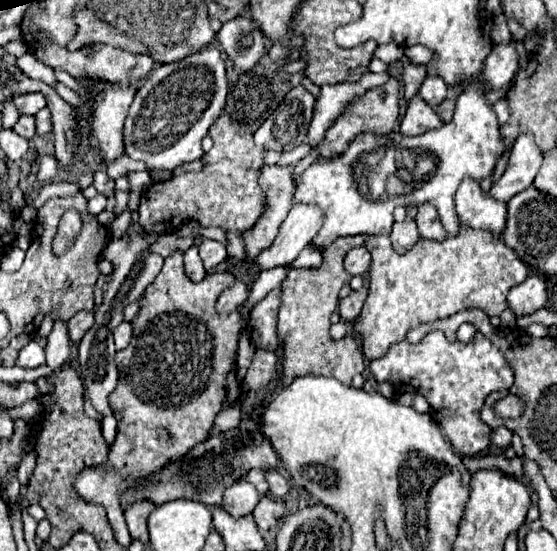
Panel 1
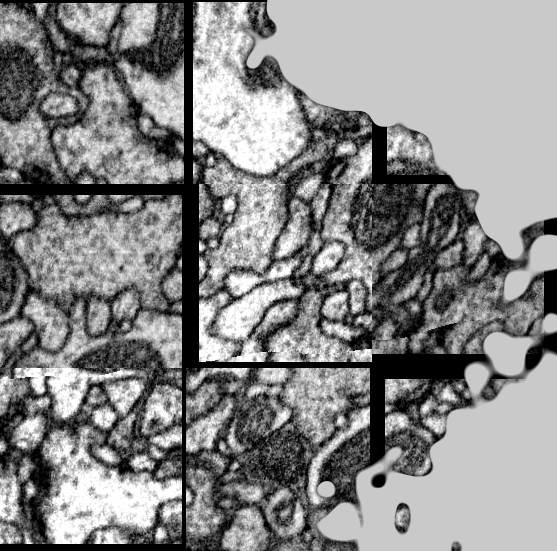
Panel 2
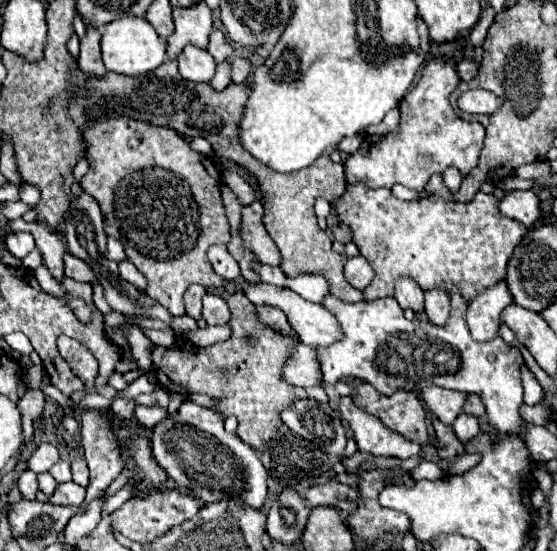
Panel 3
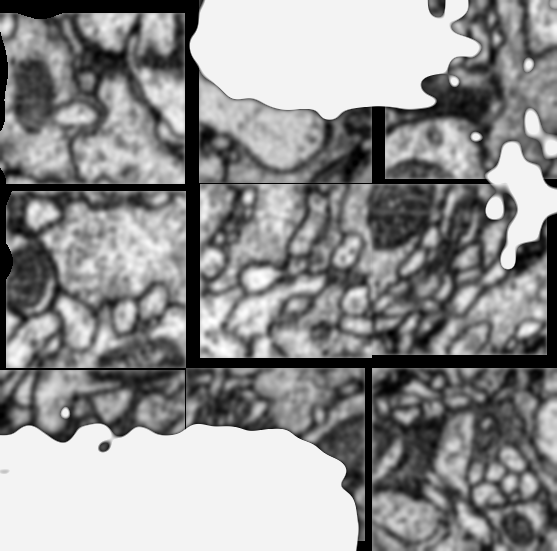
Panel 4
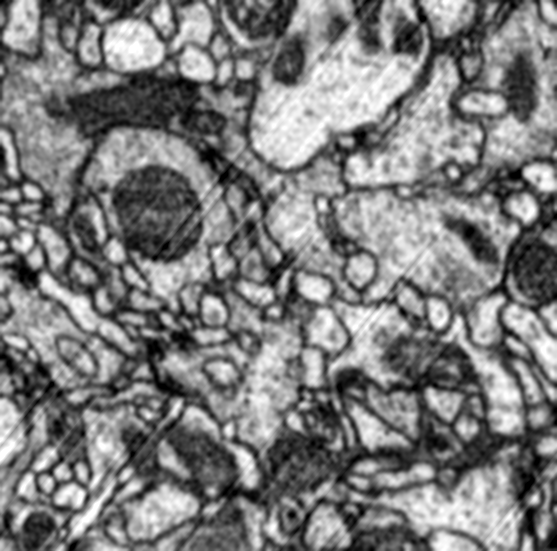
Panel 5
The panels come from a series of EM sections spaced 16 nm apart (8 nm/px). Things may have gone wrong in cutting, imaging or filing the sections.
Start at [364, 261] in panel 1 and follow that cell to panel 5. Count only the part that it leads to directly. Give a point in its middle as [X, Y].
[361, 267]

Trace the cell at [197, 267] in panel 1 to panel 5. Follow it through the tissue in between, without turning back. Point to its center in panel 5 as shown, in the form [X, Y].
[189, 295]

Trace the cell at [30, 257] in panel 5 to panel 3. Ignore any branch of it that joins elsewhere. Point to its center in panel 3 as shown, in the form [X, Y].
[31, 262]

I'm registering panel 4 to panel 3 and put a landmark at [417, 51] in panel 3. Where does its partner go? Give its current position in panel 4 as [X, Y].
[138, 64]

